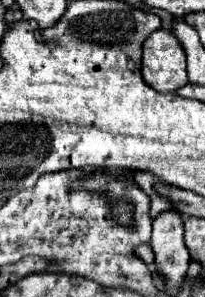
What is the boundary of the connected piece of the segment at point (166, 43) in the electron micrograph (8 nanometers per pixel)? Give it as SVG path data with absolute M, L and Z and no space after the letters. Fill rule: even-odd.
M158 29L144 41L142 77L160 93L176 93L188 83L186 51L170 31Z

